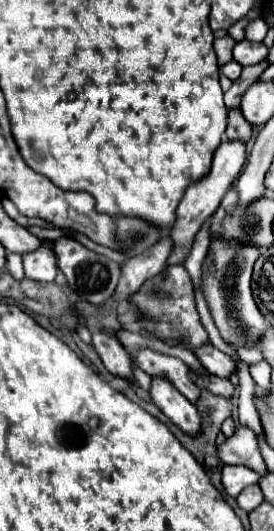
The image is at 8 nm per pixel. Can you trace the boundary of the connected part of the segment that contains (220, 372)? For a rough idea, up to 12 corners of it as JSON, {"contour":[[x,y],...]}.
{"contour":[[210,343],[194,349],[198,361],[218,377],[230,377],[236,363]]}

